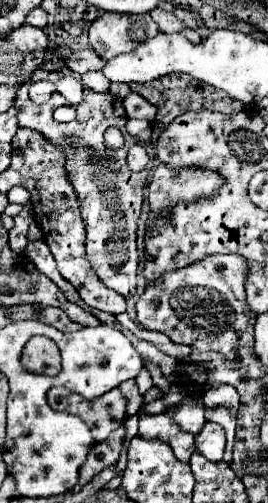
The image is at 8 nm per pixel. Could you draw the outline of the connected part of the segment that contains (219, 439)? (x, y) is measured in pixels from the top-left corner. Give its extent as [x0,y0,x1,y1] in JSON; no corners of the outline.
[194,422,226,462]

